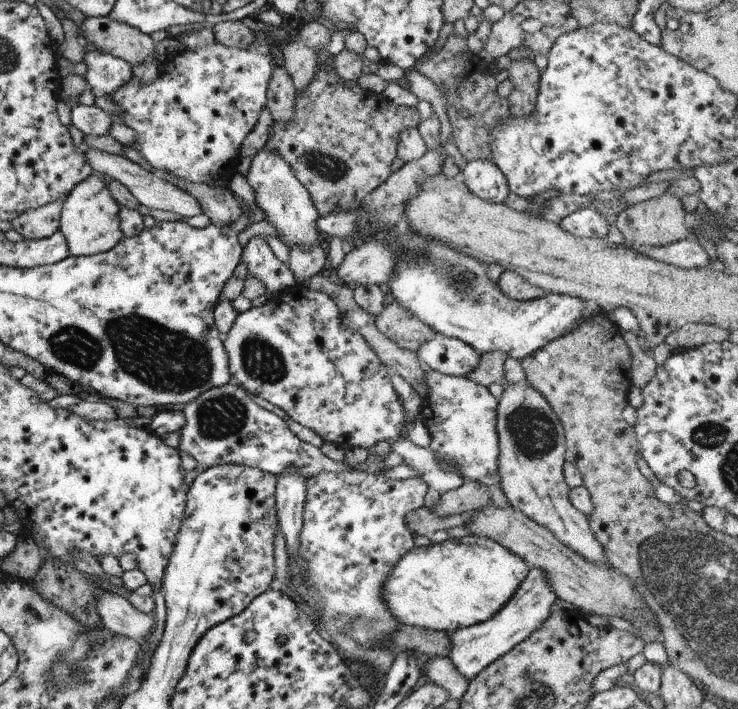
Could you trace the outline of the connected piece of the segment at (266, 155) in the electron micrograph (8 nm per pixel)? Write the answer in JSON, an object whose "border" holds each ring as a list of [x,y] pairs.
{"border":[[[261,149],[257,151],[250,162],[246,174],[241,174],[245,182],[251,186],[255,194],[255,206],[263,212],[265,220],[271,228],[277,230],[277,237],[289,250],[291,246],[325,246],[325,241],[315,230],[315,220],[319,218],[308,192],[302,184],[291,174],[285,160],[277,154]]]}

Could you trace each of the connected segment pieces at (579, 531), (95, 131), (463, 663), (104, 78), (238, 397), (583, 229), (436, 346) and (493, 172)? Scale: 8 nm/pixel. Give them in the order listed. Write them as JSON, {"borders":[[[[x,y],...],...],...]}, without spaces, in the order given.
{"borders":[[[[524,380],[506,384],[497,399],[495,432],[497,433],[497,472],[499,487],[509,505],[543,526],[559,542],[591,560],[593,564],[608,562],[599,542],[593,538],[587,517],[568,499],[569,487],[564,482],[562,464],[565,461],[564,432],[547,401]]],[[[94,105],[70,107],[70,120],[70,124],[85,136],[107,135],[113,121],[106,112]]],[[[539,568],[529,569],[527,576],[515,590],[515,594],[507,600],[499,612],[493,614],[489,620],[467,628],[455,629],[455,632],[449,635],[451,648],[446,657],[451,660],[455,670],[470,681],[496,658],[508,653],[527,636],[531,636],[531,632],[535,632],[543,621],[547,620],[551,609],[555,608],[557,599],[559,598],[551,590],[551,584],[547,584],[547,576]]],[[[80,37],[78,41],[84,48],[82,62],[86,66],[85,81],[90,90],[109,96],[129,82],[132,77],[130,64],[106,52],[91,50]]],[[[227,383],[220,387],[210,388],[195,397],[183,410],[185,424],[179,430],[178,448],[179,452],[189,454],[199,466],[204,469],[223,464],[241,464],[243,466],[259,468],[261,472],[273,474],[277,477],[287,468],[295,468],[303,478],[315,476],[319,472],[349,472],[351,466],[341,462],[335,462],[327,458],[317,447],[302,442],[287,428],[283,419],[277,417],[273,412],[267,411],[255,404],[239,385]]],[[[593,208],[577,209],[558,222],[559,228],[575,238],[603,238],[609,230],[605,218]]],[[[436,333],[435,338],[423,342],[416,352],[424,369],[445,375],[467,376],[479,364],[479,353],[460,340]]],[[[481,158],[462,168],[465,186],[481,200],[501,204],[509,193],[507,181],[495,163]]]]}

